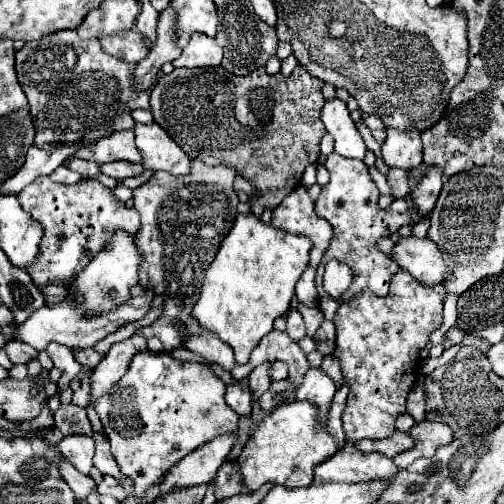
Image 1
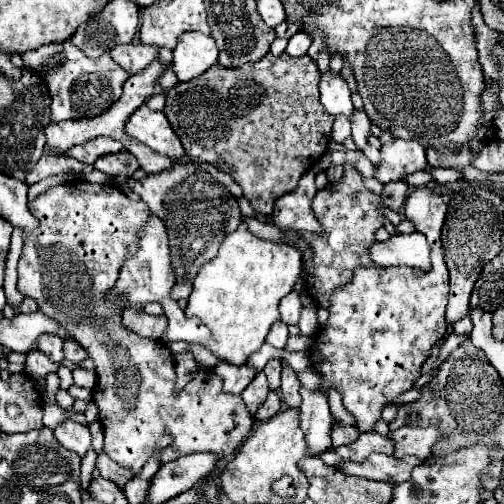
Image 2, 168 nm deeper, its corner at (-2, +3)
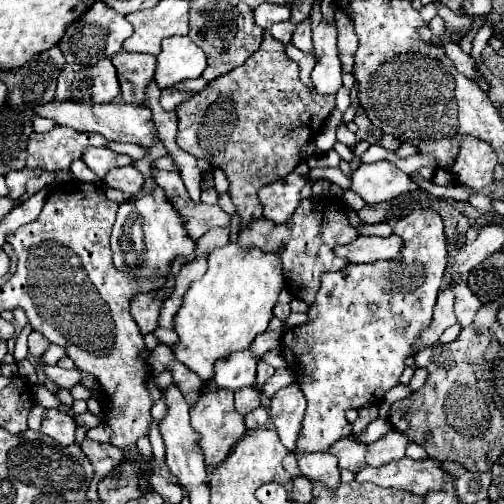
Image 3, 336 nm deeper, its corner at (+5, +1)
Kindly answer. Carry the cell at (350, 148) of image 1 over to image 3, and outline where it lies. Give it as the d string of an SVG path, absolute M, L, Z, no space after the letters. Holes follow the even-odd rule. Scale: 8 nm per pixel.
M320 22L312 28L312 42L316 54L316 66L312 70L312 82L318 94L336 94L342 86L342 70L338 60L338 30L334 22Z

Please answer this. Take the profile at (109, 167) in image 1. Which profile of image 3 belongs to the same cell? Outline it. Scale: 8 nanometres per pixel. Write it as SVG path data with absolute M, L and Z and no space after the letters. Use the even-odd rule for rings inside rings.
M88 148L82 154L82 160L86 162L86 166L98 176L104 178L104 174L108 174L108 170L118 168L118 166L130 166L132 158L124 156L124 154L116 154L110 148Z

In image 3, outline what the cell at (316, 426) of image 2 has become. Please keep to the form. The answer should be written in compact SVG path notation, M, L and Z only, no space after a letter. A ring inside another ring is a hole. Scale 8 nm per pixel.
M316 452L316 454L298 454L300 472L308 480L322 482L328 490L336 490L340 486L340 468L332 454Z

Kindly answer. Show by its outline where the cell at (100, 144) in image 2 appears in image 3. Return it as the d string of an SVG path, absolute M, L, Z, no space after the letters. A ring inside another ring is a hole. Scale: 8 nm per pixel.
M54 126L44 134L34 132L26 146L26 168L42 168L48 172L66 170L74 160L80 158L84 148L90 146L106 146L106 138L66 126Z

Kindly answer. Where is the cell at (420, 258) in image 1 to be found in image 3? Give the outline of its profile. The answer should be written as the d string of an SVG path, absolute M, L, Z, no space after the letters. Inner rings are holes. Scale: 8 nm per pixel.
M396 234L380 238L380 236L358 236L354 242L346 246L336 246L334 254L346 258L354 264L372 264L376 260L394 260L400 254L402 238Z

